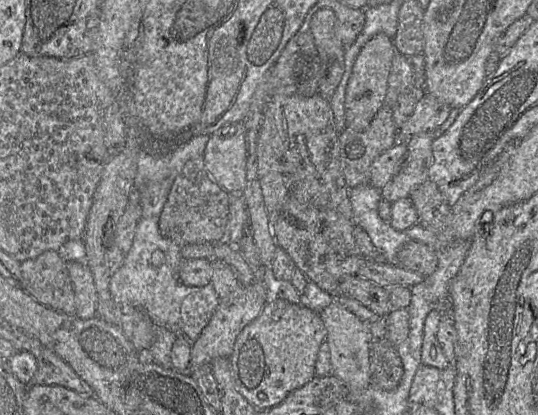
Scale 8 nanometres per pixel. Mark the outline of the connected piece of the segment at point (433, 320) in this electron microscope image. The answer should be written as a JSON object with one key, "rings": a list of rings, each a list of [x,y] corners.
{"rings":[[[432,309],[424,323],[424,334],[421,349],[421,364],[445,369],[449,364],[437,338],[437,331],[443,315]]]}

